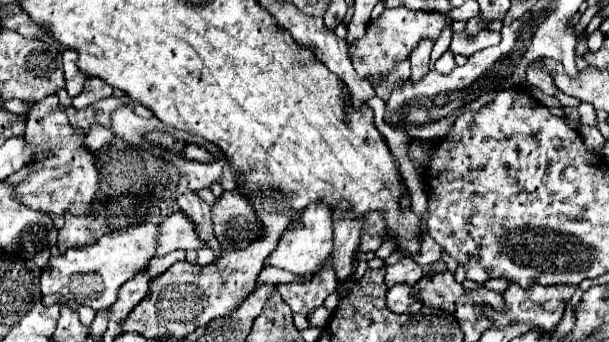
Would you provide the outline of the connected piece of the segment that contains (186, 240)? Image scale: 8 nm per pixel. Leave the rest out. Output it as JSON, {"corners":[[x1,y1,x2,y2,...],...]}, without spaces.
{"corners":[[175,211,159,225,155,257,163,257,175,249,189,251,189,249,201,249,201,247,205,247,205,243,199,241,197,233,193,233,193,225,189,225,189,219,185,217,185,213]]}

